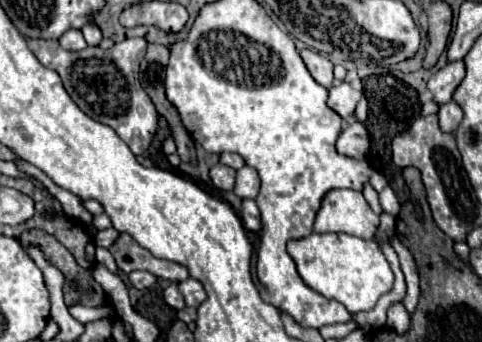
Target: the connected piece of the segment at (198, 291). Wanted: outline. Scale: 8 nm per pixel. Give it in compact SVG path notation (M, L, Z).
M187 278L187 280L179 282L179 292L183 294L187 306L193 306L193 308L197 308L207 298L205 288L201 286L201 282L197 282L193 278Z

